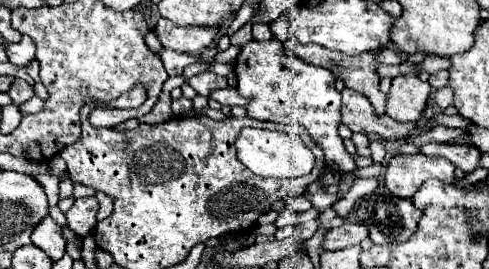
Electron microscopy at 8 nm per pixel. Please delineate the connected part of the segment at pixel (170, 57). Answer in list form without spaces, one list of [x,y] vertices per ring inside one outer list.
[[[160,48],[158,52],[168,76],[180,76],[182,70],[188,66],[188,64],[194,64],[196,62],[196,56],[190,56],[190,54],[182,54],[182,52],[174,52],[174,50],[166,50],[166,48]]]

